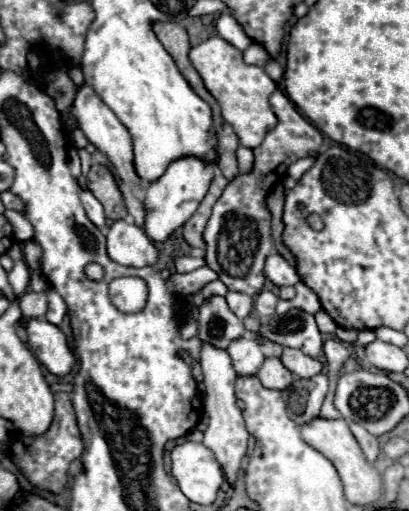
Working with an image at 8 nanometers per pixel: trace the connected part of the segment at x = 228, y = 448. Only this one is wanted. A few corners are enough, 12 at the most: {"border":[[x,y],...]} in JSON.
{"border":[[202,343],[210,417],[204,445],[230,483],[248,431],[236,407],[236,371],[226,349]]}

